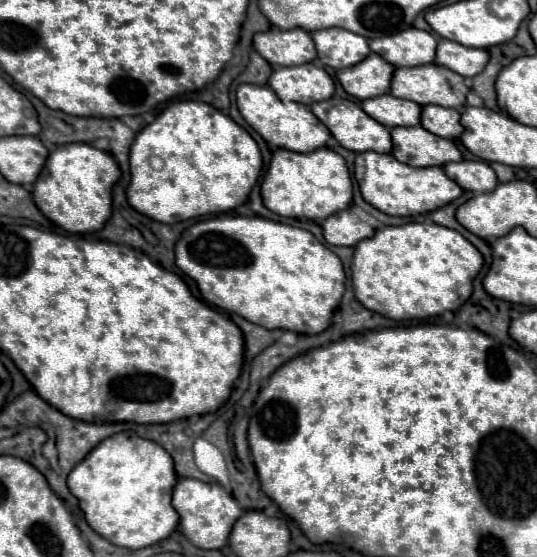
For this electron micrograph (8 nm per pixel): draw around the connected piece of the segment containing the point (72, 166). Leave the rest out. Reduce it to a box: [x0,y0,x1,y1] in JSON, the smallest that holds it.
[31,143,119,233]

